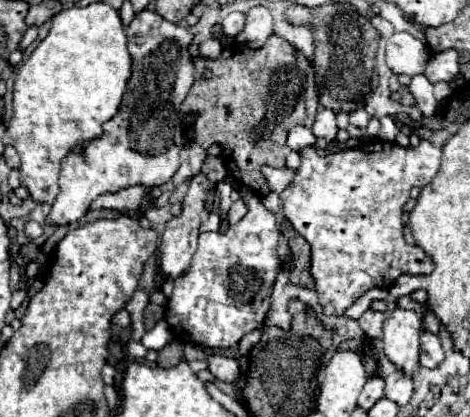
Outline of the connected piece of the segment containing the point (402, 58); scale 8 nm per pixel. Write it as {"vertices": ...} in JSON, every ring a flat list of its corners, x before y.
{"vertices":[[396,32,386,44,386,64,394,74,416,76,422,74,430,60,430,48,426,42,414,38,408,32]]}

